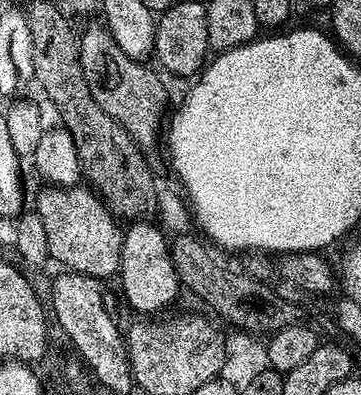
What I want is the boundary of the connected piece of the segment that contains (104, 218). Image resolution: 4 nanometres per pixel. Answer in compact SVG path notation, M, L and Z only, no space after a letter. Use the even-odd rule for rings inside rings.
M74 186L64 190L45 190L37 196L35 211L39 218L43 220L44 233L47 234L47 246L49 255L55 261L58 260L62 269L70 272L78 272L84 276L105 276L116 277L121 267L121 238L123 228L115 219L109 207L96 192L85 186Z

